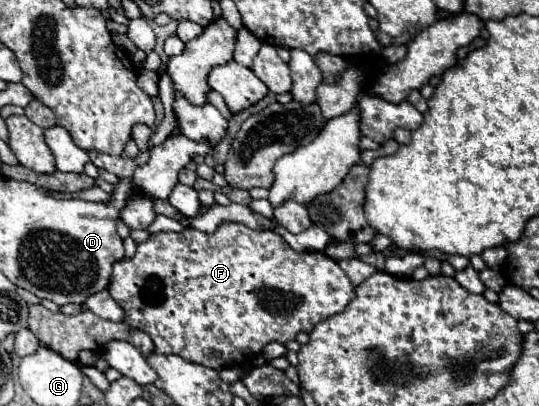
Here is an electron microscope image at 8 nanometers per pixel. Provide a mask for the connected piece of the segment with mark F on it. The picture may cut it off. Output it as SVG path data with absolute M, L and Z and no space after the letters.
M223 223L211 235L201 233L197 229L185 229L183 233L157 233L157 235L151 235L145 243L137 245L137 253L135 253L133 259L121 261L121 263L113 265L109 293L125 309L125 323L135 327L135 329L143 329L153 339L155 353L161 353L161 355L179 355L185 361L199 363L203 367L223 369L223 367L231 367L231 363L233 365L245 365L245 363L249 363L271 341L287 343L287 341L295 339L297 333L301 333L301 331L311 333L313 327L319 321L323 321L323 319L327 319L331 315L337 315L337 313L341 313L347 307L347 303L355 297L355 285L349 281L347 273L337 265L337 261L327 257L325 253L295 253L273 231L253 231L253 229L249 229L249 227L241 225L241 223Z

